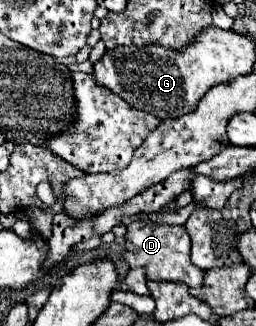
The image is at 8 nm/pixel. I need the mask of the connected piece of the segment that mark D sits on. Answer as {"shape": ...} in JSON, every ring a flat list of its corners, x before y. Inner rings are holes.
{"shape":[[134,221,127,226,126,252,124,262,130,268,142,266,146,270,148,280,168,280,168,282,184,282,190,288,202,286,204,270,198,270,190,262,190,236,184,226,164,226,164,224,144,224]]}

